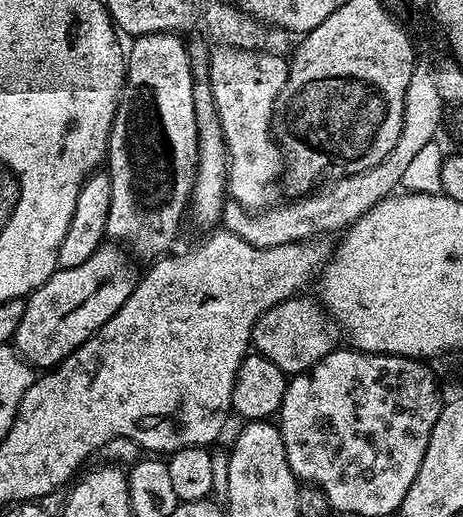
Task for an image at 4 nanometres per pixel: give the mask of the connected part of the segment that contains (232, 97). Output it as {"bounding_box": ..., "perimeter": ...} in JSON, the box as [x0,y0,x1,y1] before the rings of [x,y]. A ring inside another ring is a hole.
{"bounding_box":[209,49,289,213],"perimeter":[[[217,49],[211,55],[209,84],[215,93],[215,109],[219,109],[219,125],[223,125],[225,148],[229,154],[229,190],[232,202],[246,207],[252,213],[267,212],[282,202],[277,190],[283,187],[285,157],[273,137],[273,111],[277,98],[283,93],[289,76],[288,62],[280,55],[270,55],[260,49],[242,51],[237,49]]]}

